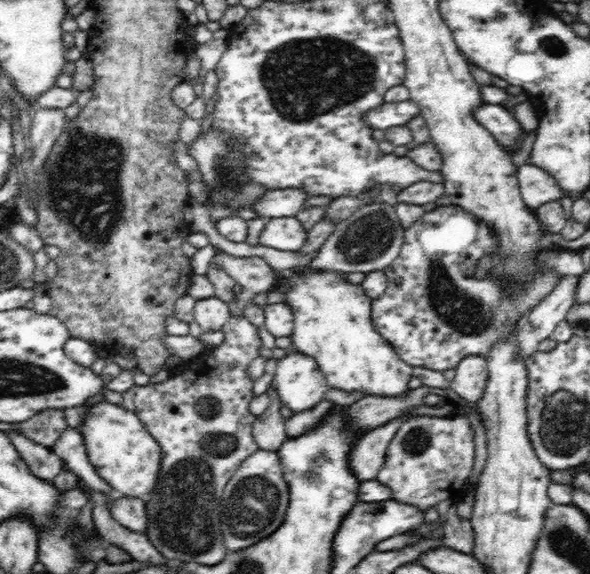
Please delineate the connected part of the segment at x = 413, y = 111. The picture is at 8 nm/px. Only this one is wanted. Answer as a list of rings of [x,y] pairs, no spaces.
[[[413,101],[384,103],[371,112],[367,112],[365,123],[375,130],[391,129],[395,126],[406,126],[415,116],[421,115],[421,109]]]

